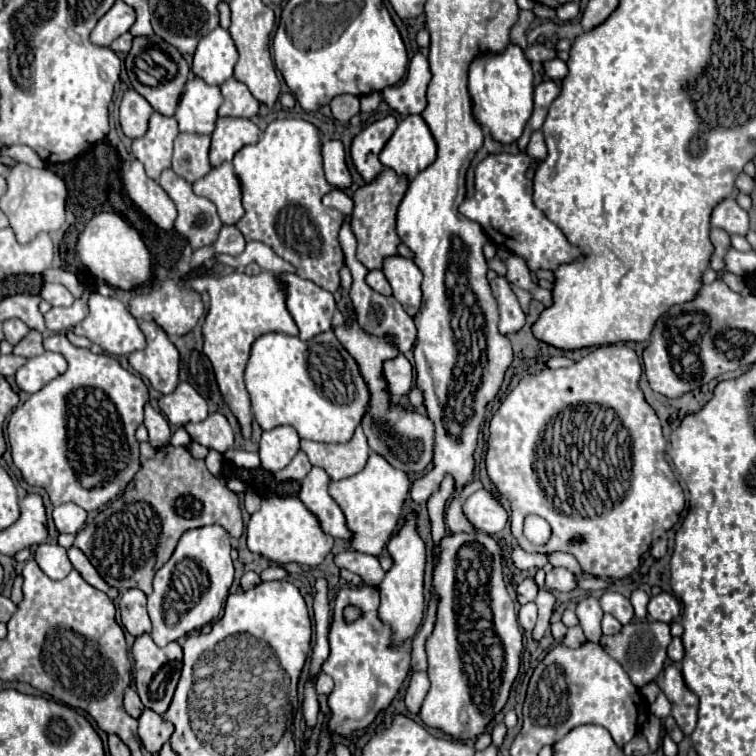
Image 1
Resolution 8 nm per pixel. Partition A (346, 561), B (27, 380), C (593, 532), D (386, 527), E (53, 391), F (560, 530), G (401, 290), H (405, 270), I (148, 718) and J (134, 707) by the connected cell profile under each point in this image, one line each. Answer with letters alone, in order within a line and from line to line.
A
B
C F
D
E
G H
I
J

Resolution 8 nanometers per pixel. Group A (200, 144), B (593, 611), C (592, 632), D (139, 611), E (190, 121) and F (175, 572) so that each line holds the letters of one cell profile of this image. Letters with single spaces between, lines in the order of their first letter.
A
B C
D
E
F

